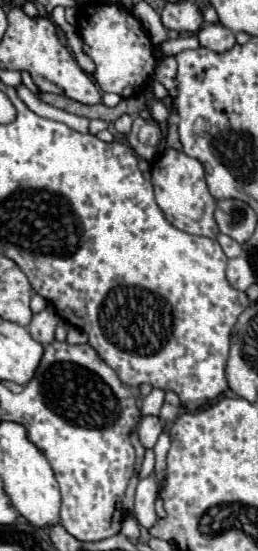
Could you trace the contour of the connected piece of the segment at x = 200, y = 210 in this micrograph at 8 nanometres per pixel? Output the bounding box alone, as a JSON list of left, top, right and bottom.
[152,149,218,235]

